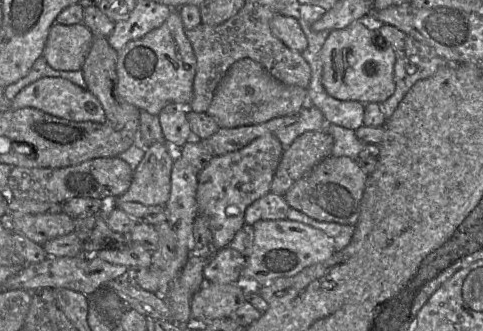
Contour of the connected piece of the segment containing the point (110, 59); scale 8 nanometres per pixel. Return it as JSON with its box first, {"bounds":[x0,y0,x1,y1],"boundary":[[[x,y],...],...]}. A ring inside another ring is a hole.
{"bounds":[81,35,140,132],"boundary":[[[93,35],[93,41],[81,71],[88,91],[99,100],[104,109],[107,123],[117,130],[138,132],[140,127],[140,110],[136,106],[125,101],[117,91],[117,58],[118,52],[110,46],[107,38]]]}

